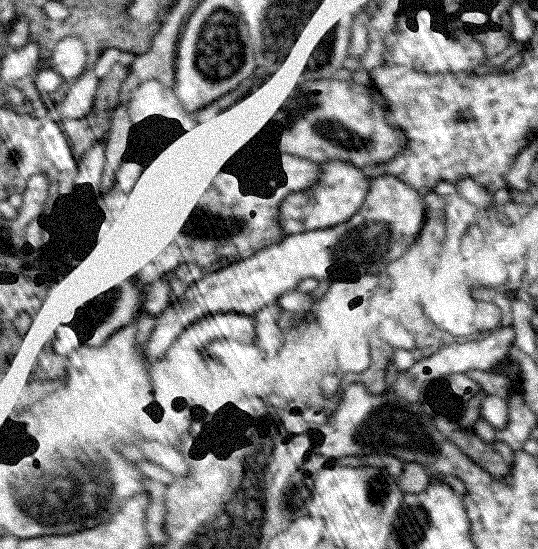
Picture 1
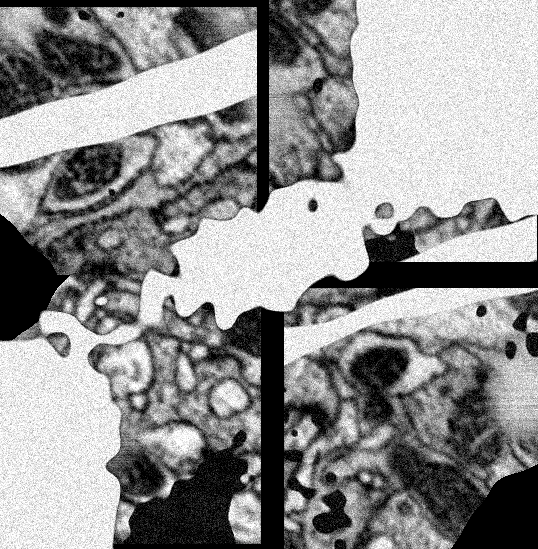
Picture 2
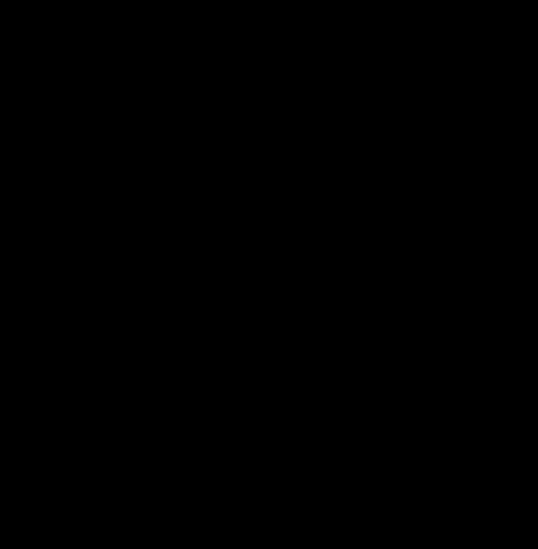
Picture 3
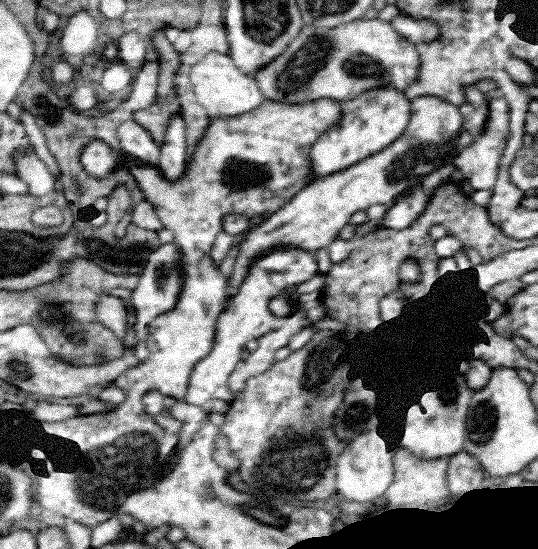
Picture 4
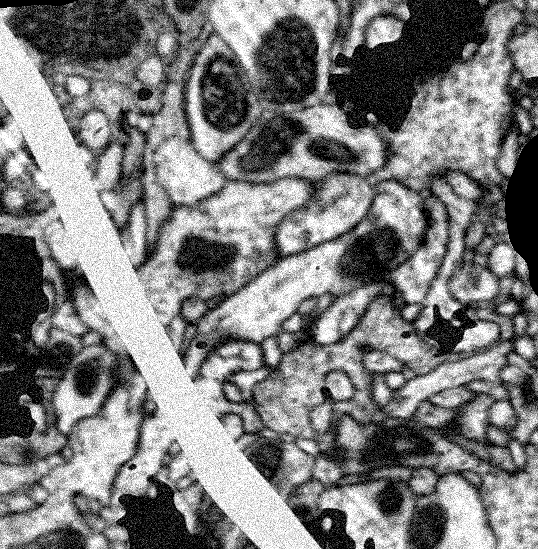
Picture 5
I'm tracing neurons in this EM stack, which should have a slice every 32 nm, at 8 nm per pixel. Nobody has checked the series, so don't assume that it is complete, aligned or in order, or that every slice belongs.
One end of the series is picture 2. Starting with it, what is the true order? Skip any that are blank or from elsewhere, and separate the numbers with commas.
2, 1, 5, 4

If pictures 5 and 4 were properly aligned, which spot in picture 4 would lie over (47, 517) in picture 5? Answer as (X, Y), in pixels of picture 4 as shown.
(120, 419)

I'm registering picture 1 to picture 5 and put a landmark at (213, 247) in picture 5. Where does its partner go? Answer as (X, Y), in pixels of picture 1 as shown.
(215, 219)

